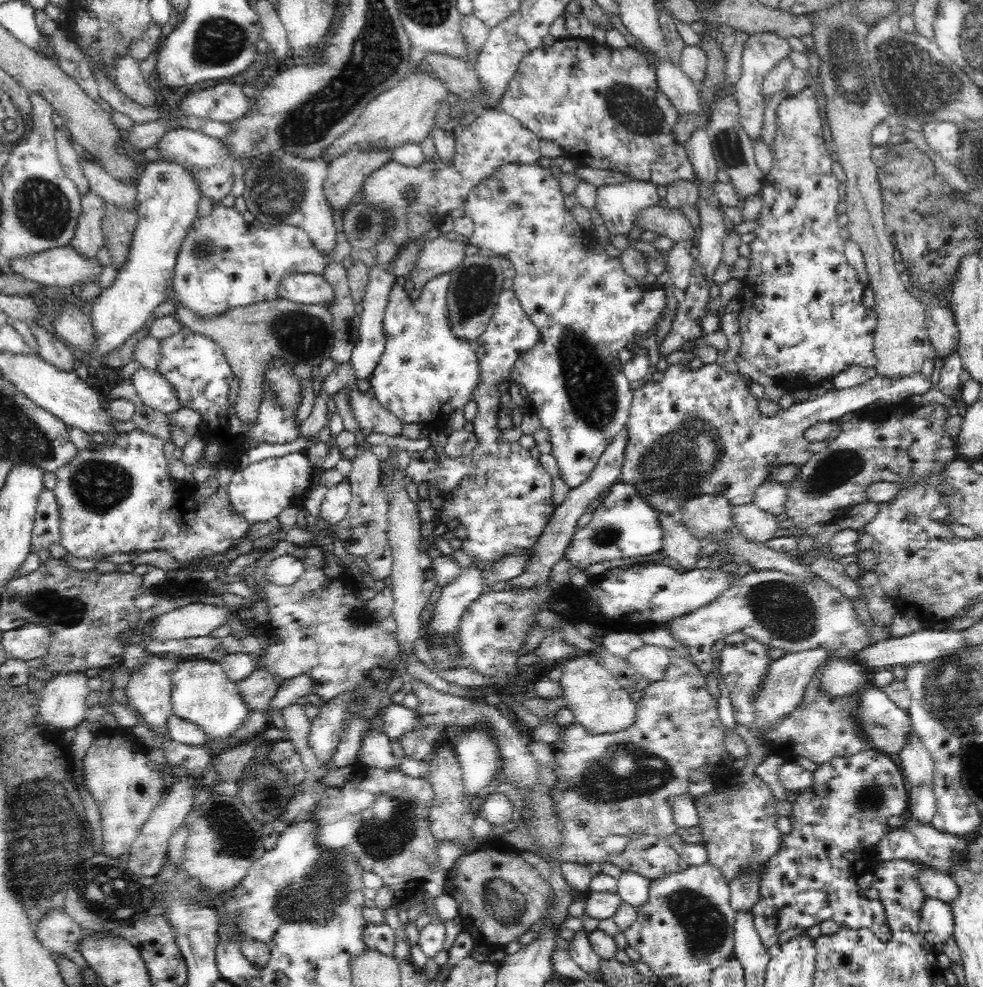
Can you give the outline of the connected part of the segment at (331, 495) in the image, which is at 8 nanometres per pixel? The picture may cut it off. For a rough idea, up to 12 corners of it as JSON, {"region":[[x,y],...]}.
{"region":[[349,477],[327,489],[319,516],[340,524],[352,498]]}

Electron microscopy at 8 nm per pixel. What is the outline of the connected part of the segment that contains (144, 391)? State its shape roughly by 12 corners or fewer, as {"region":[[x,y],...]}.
{"region":[[140,366],[131,382],[143,404],[168,415],[178,395],[156,369]]}

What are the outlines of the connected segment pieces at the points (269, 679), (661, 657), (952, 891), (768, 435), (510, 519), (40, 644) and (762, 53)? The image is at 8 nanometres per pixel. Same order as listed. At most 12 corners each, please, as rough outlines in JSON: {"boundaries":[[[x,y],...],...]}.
{"boundaries":[[[257,668],[237,686],[246,706],[265,714],[279,689]],[[646,646],[628,654],[628,665],[651,684],[663,680],[666,647]],[[936,869],[918,874],[928,897],[954,902],[960,887],[948,872]],[[717,364],[633,390],[618,481],[655,510],[752,504],[805,430],[903,404],[874,376],[766,418]],[[513,289],[476,342],[468,456],[405,470],[466,526],[472,562],[530,552],[550,473],[496,427],[498,384],[542,338]],[[23,624],[3,632],[8,658],[38,664],[48,652],[50,629]],[[774,32],[749,35],[736,84],[740,125],[764,126],[763,83],[791,48]]]}

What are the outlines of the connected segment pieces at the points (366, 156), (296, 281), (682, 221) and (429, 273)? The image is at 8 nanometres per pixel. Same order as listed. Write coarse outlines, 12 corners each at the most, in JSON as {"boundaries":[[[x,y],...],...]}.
{"boundaries":[[[352,150],[327,167],[324,191],[344,212],[394,151]],[[292,273],[278,298],[297,303],[333,301],[323,274]],[[658,205],[640,210],[634,228],[675,242],[696,240],[682,213]],[[440,236],[422,244],[408,278],[423,284],[462,264],[466,245]]]}

